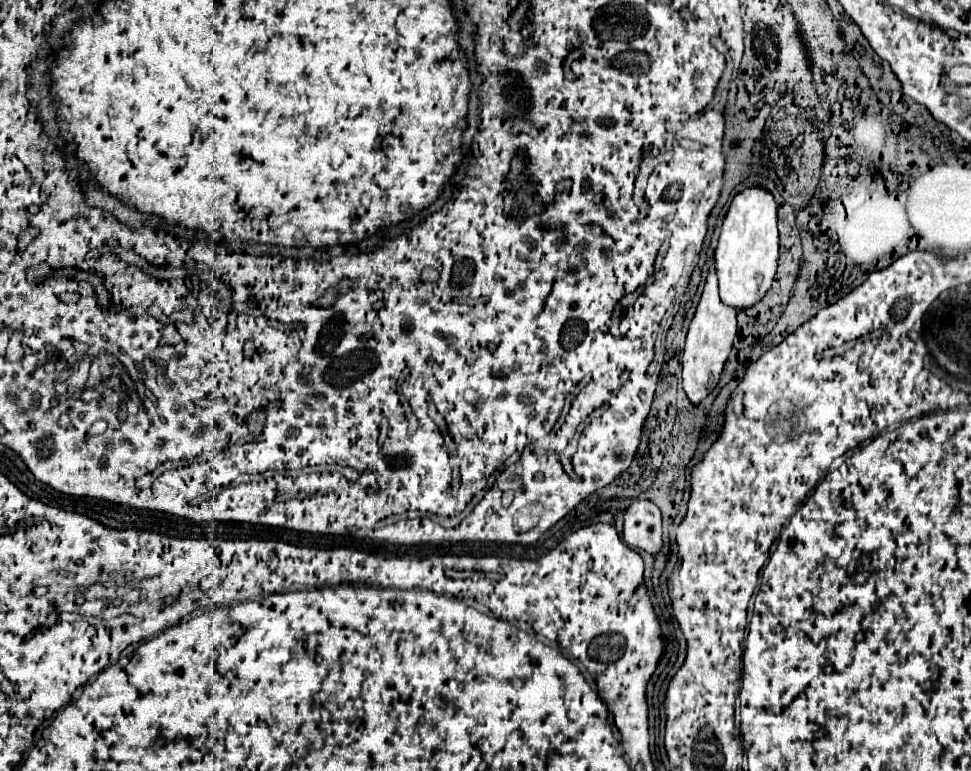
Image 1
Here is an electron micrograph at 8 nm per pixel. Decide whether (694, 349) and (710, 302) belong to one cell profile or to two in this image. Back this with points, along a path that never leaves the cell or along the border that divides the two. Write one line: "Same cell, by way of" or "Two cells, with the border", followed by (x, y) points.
Same cell, by way of (708, 326)

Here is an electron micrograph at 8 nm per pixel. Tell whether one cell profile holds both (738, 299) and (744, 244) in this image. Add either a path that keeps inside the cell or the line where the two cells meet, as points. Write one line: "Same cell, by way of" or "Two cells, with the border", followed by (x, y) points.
Same cell, by way of (740, 272)

